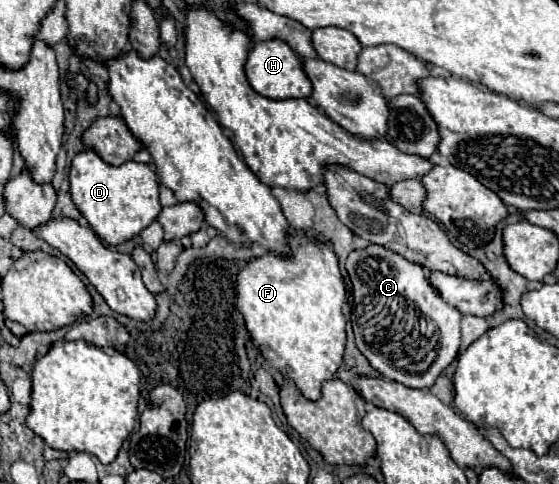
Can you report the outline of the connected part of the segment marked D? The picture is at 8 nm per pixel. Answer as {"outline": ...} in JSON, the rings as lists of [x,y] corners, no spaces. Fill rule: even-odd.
{"outline":[[[86,149],[82,153],[78,153],[72,159],[70,165],[70,191],[72,191],[72,201],[76,203],[78,211],[86,217],[90,229],[110,247],[120,245],[122,241],[130,241],[132,237],[136,237],[142,229],[146,229],[160,213],[160,201],[158,201],[158,179],[156,173],[146,165],[146,163],[122,163],[120,167],[112,167],[108,163],[104,163],[94,151]]]}

